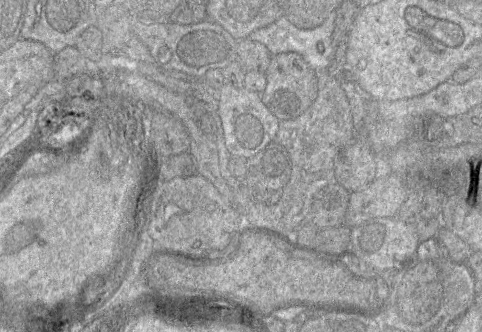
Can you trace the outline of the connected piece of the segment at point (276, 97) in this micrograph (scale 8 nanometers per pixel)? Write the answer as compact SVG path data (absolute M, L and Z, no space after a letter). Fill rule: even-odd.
M287 52L273 56L265 76L267 85L263 93L260 94L261 100L279 121L297 118L317 98L317 74L298 53Z

